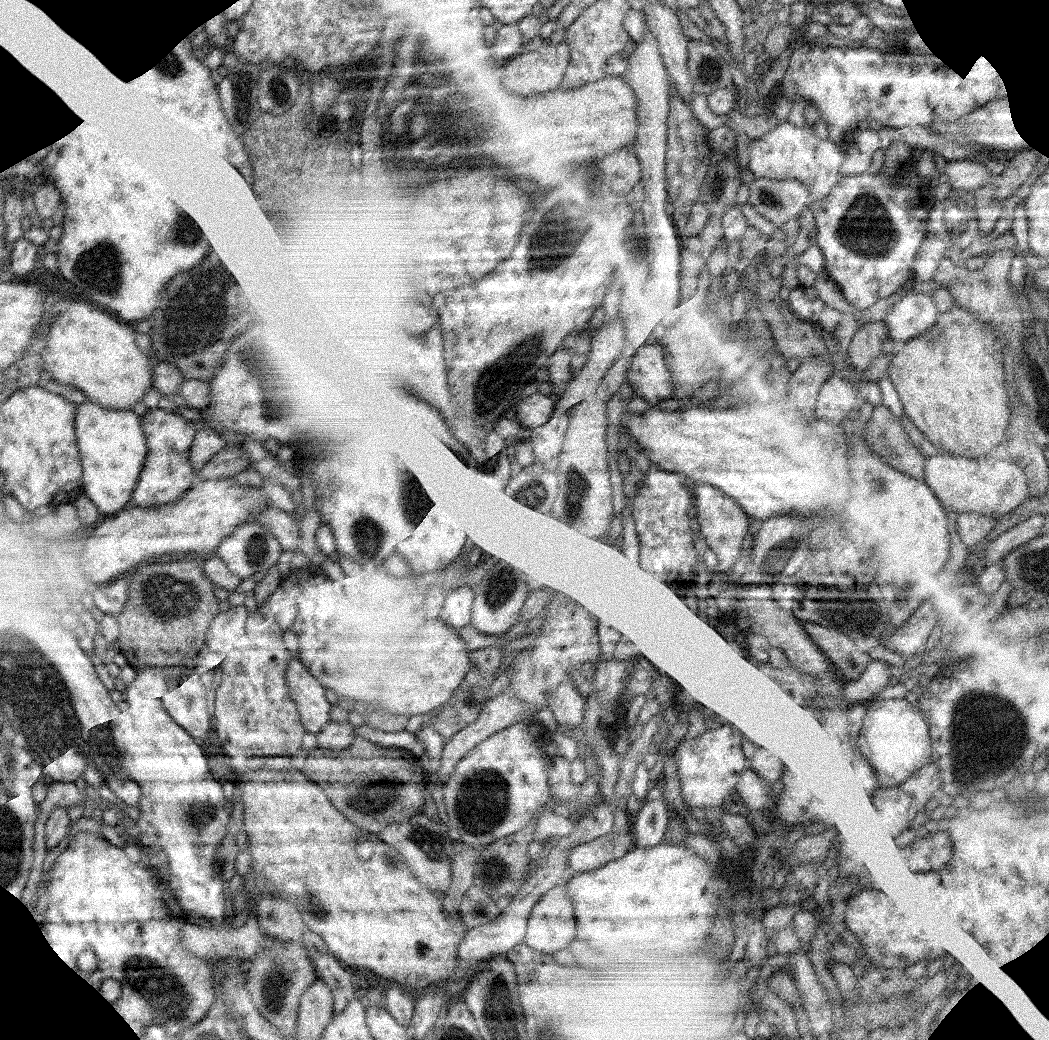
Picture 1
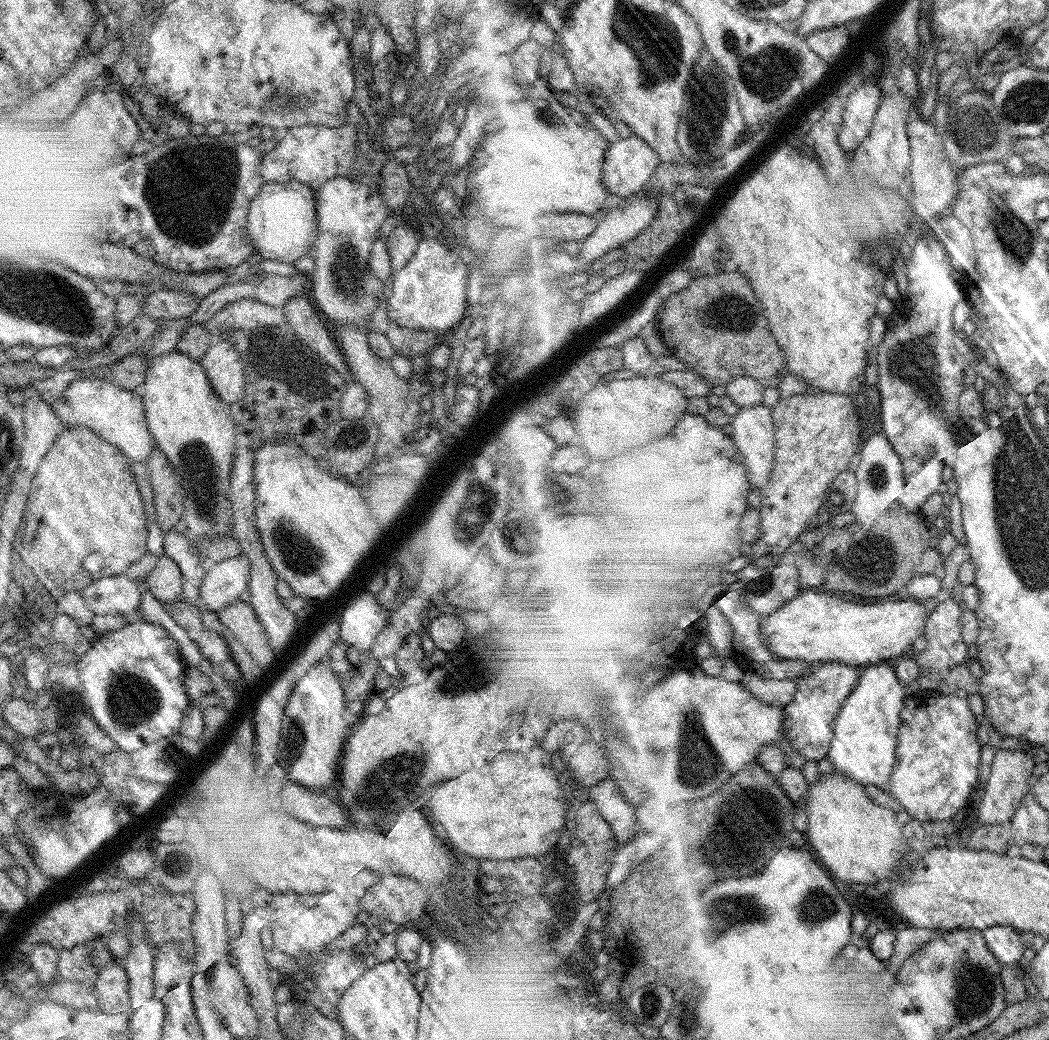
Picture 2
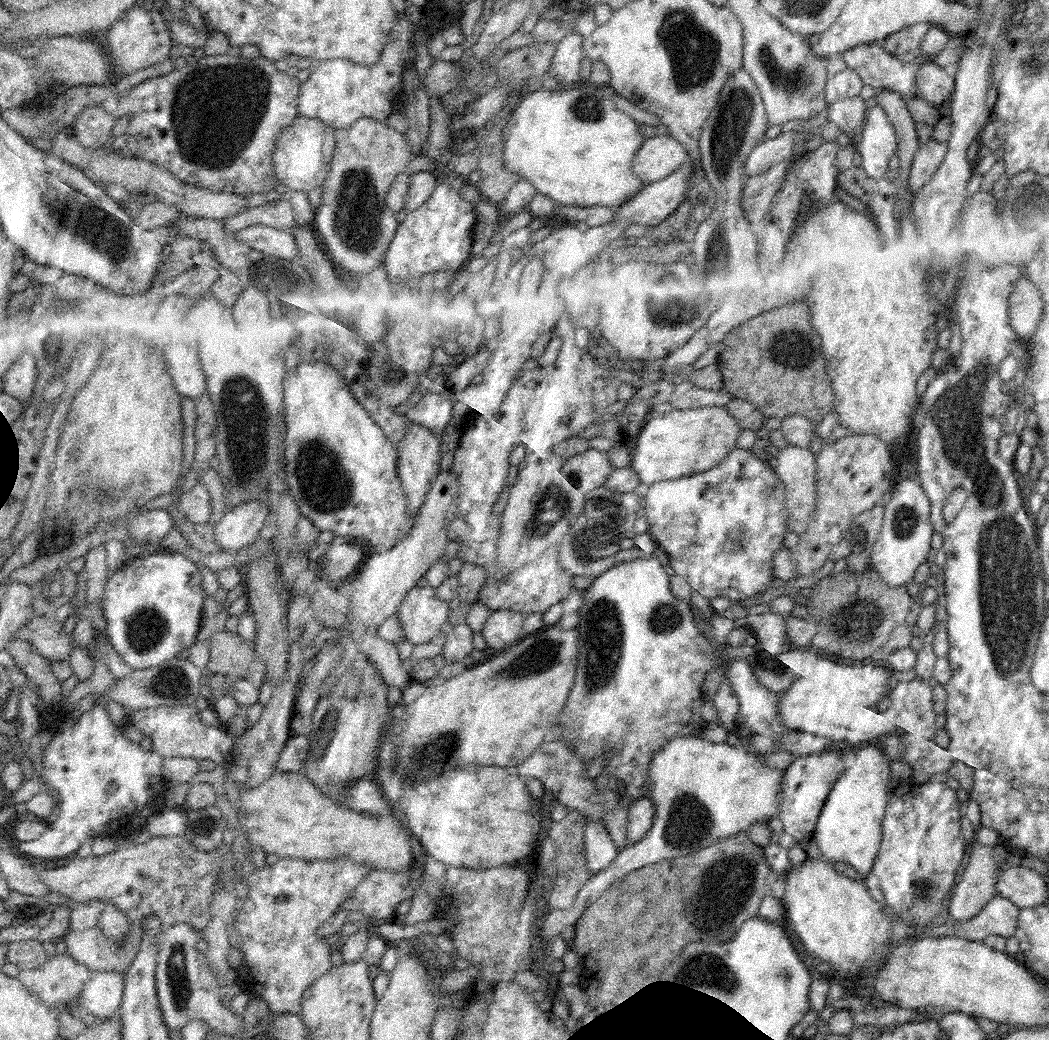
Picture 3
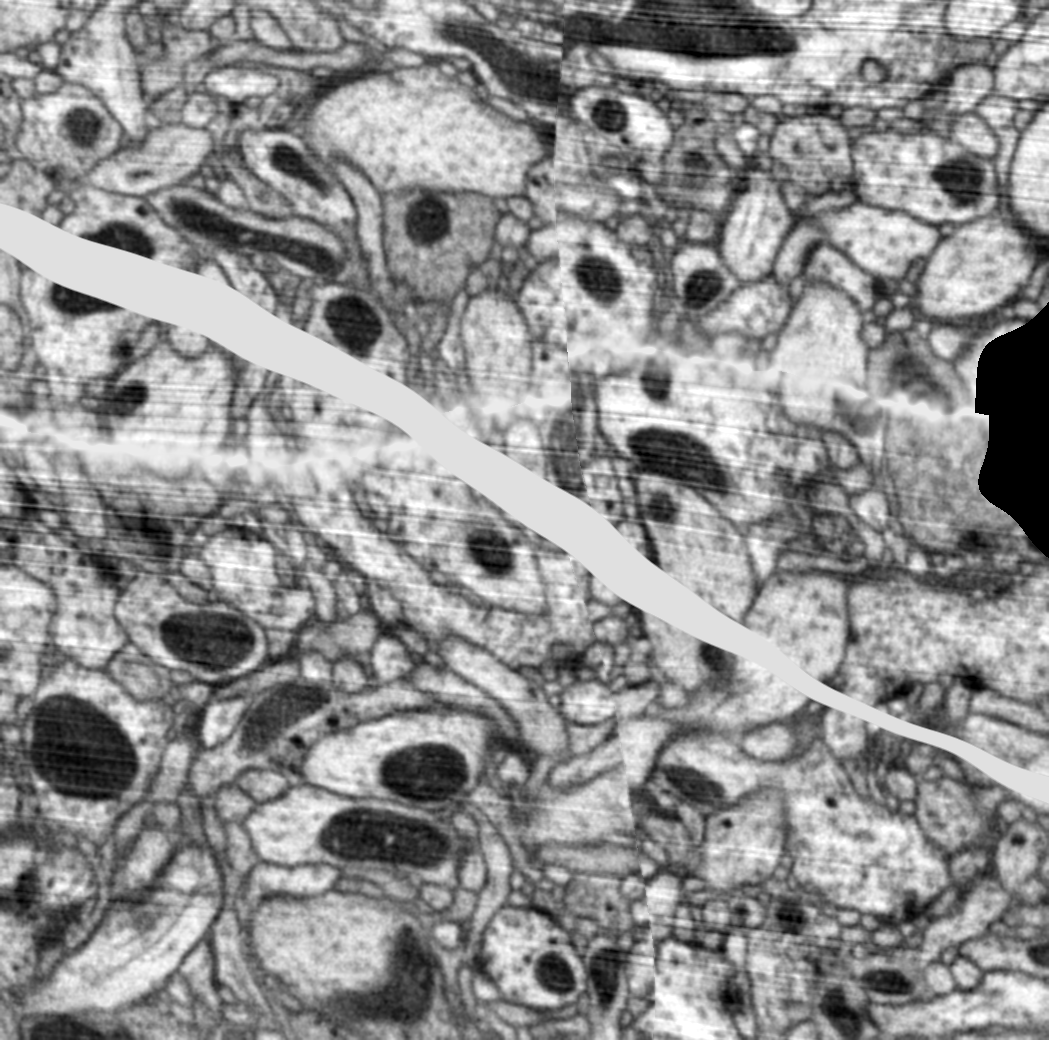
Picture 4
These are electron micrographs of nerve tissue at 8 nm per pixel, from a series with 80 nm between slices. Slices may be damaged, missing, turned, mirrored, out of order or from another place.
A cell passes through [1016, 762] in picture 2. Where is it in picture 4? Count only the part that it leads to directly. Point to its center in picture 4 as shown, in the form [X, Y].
[968, 130]

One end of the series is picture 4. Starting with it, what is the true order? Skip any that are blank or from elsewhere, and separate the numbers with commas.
4, 3, 2, 1

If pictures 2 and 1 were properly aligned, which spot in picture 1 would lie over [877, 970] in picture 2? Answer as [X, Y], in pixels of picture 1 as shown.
[19, 227]

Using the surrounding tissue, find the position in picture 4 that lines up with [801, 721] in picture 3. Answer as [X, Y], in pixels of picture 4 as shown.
[762, 273]

